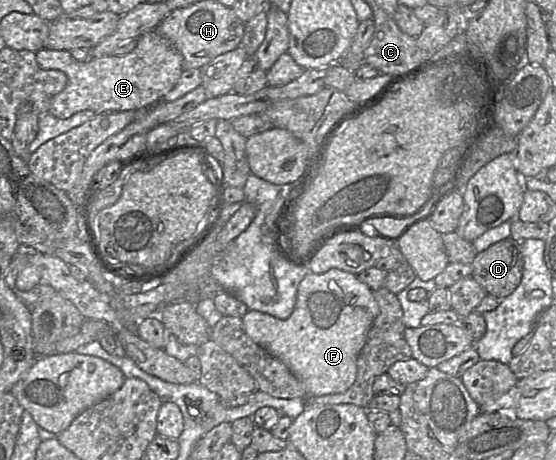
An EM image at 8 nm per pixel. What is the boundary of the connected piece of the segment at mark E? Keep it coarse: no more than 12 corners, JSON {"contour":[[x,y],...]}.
{"contour":[[154,30],[124,56],[79,61],[41,48],[67,85],[48,110],[67,119],[153,107],[183,71]]}

